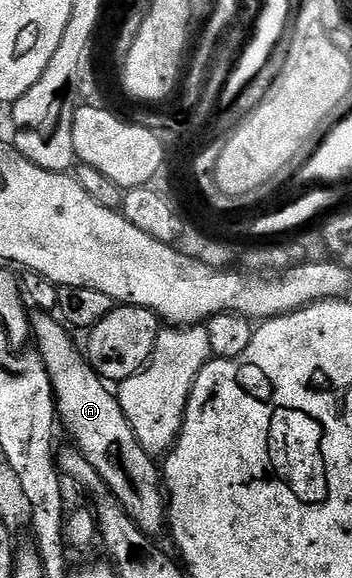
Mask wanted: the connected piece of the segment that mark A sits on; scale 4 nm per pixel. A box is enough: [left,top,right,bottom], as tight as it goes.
[31,313,167,536]

